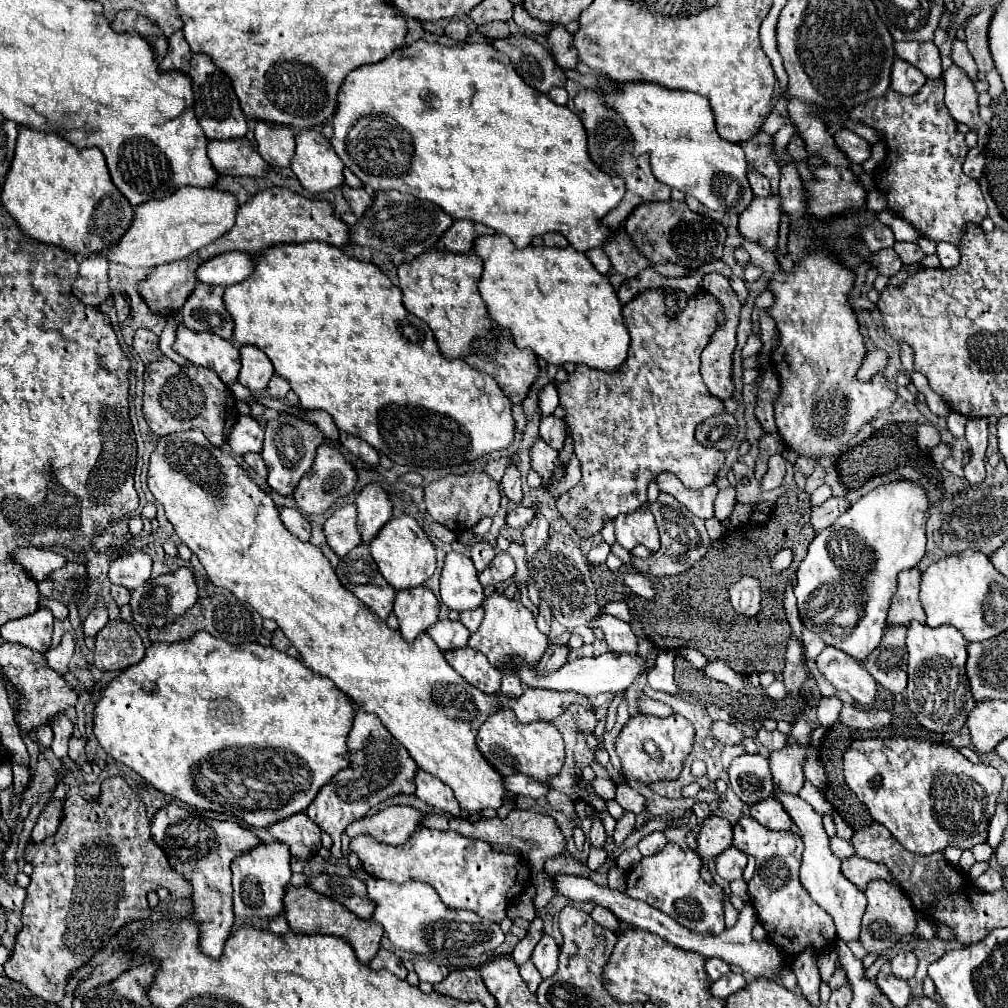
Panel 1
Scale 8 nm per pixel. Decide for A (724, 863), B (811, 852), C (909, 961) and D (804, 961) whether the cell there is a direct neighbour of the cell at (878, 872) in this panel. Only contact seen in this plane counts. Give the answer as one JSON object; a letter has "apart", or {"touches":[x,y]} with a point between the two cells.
{"A":"apart","B":{"touches":[848,879]},"C":"apart","D":"apart"}

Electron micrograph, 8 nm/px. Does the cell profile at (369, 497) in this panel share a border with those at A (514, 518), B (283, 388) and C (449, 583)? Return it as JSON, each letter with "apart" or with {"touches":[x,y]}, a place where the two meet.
{"A":"apart","B":"apart","C":"apart"}

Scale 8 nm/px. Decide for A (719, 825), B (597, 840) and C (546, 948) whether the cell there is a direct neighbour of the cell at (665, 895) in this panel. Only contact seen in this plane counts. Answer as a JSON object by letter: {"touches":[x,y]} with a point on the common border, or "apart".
{"A":{"touches":[700,858]},"B":"apart","C":"apart"}

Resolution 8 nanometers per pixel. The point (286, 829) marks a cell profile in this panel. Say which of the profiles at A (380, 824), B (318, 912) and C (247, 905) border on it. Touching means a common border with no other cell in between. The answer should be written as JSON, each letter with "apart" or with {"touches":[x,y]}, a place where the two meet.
{"A":"apart","B":"apart","C":{"touches":[286,845]}}

